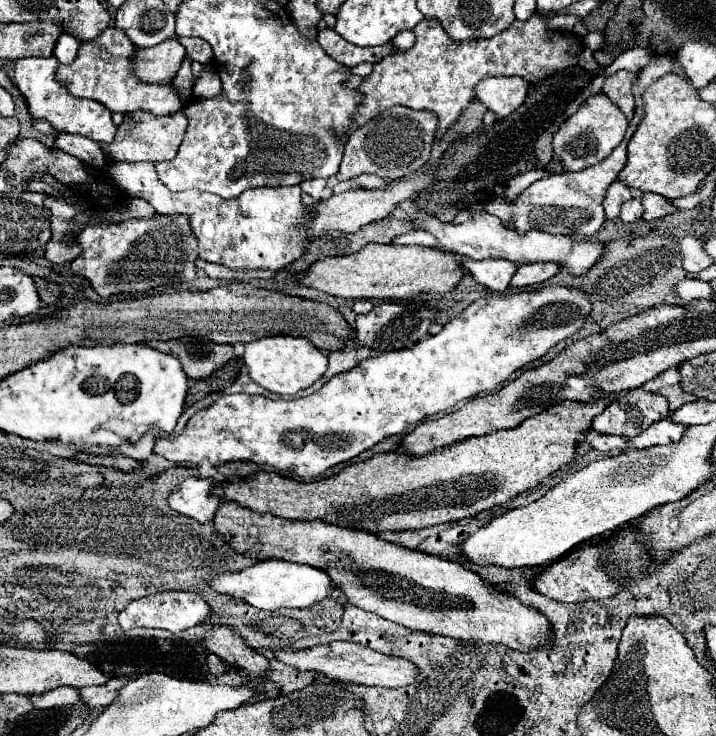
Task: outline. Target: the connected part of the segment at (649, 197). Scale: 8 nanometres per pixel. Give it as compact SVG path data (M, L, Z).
M644 192L640 194L640 198L644 200L644 214L642 214L642 220L646 222L652 222L652 220L658 220L666 214L672 214L676 208L670 204L670 200L664 200L662 196L656 196L656 194L650 194L650 192Z

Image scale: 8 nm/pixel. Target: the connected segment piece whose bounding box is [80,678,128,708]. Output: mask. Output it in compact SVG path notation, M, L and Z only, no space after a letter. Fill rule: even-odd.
M114 678L108 684L102 686L88 686L80 688L80 698L90 706L90 708L106 708L118 698L120 688L126 684L126 678Z

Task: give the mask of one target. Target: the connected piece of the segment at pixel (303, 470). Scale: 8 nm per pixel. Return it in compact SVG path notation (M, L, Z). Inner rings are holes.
M546 286L542 290L524 290L514 296L488 296L472 302L462 314L452 318L438 334L420 340L412 348L384 352L376 358L362 360L356 368L336 374L318 392L296 400L272 400L266 396L228 394L214 400L208 408L196 412L184 432L174 440L158 438L154 452L176 464L200 464L208 460L214 466L232 460L244 460L254 464L268 464L280 472L292 472L302 480L314 480L328 468L356 458L360 452L372 448L386 436L394 436L410 428L416 420L426 420L438 412L456 406L462 400L494 390L506 382L510 374L520 370L532 360L542 358L560 340L574 336L586 316L592 310L592 302L582 288Z

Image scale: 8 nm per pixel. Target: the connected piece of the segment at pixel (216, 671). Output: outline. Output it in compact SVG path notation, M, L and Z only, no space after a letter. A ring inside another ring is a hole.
M214 654L207 656L207 662L208 668L210 668L210 672L212 672L214 676L220 676L224 674L224 672L228 672L228 664Z

